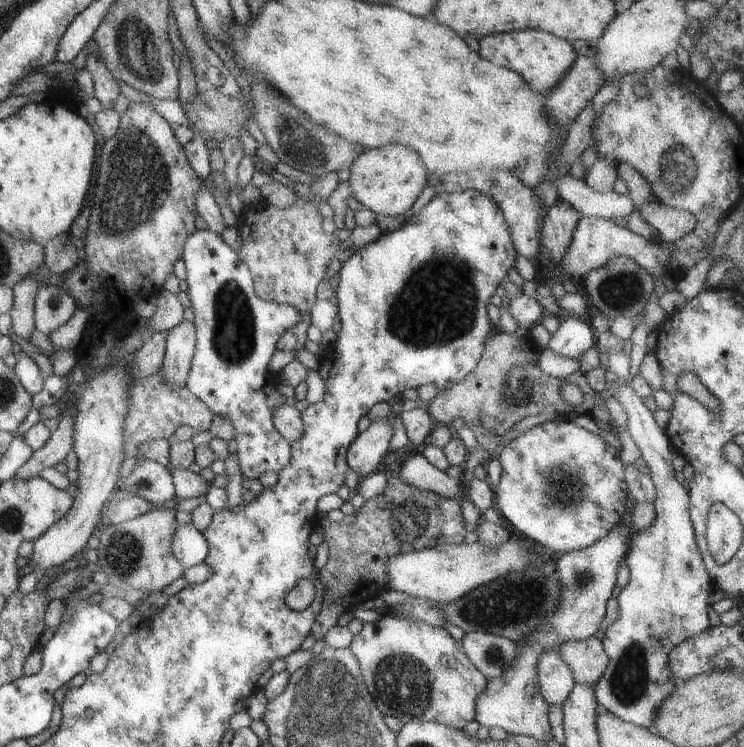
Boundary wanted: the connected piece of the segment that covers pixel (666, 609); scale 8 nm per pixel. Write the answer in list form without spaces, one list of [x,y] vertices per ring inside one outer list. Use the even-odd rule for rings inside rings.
[[[600,351],[599,366],[606,371],[609,370],[612,374],[616,374],[616,381],[619,386],[618,390],[614,392],[613,398],[617,403],[622,404],[623,411],[628,416],[625,424],[628,434],[630,434],[634,444],[639,448],[642,458],[648,464],[649,474],[655,484],[656,496],[652,502],[655,506],[654,522],[648,528],[632,533],[628,542],[626,560],[630,570],[630,579],[617,597],[619,604],[618,618],[612,625],[604,629],[605,635],[602,644],[604,644],[604,650],[606,650],[609,662],[604,674],[594,686],[594,694],[596,694],[597,702],[618,718],[650,729],[654,718],[658,716],[660,704],[674,692],[674,688],[678,683],[678,679],[672,674],[672,670],[668,666],[670,664],[670,651],[683,640],[700,634],[700,632],[710,627],[708,596],[710,596],[710,592],[716,585],[704,564],[702,553],[698,548],[693,522],[689,513],[689,491],[686,484],[680,484],[674,477],[676,471],[672,466],[674,456],[668,448],[671,444],[669,438],[656,424],[656,420],[652,416],[653,412],[644,404],[643,399],[630,385],[630,368],[632,368],[630,358],[623,351]]]

